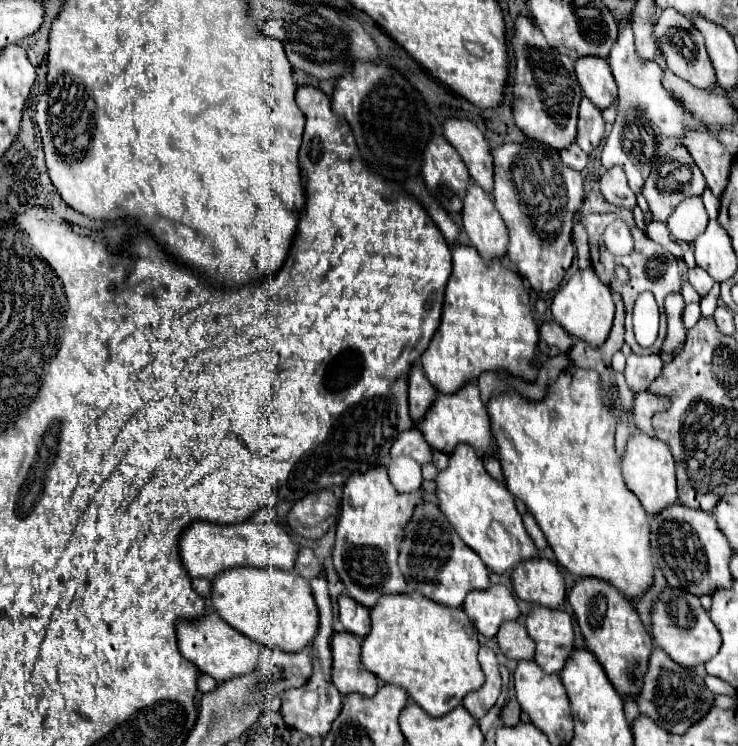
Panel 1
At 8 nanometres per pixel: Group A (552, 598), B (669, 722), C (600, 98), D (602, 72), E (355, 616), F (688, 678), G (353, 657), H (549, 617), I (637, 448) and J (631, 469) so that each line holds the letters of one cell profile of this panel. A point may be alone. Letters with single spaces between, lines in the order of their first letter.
A
B F
C D
E
G
H
I J

